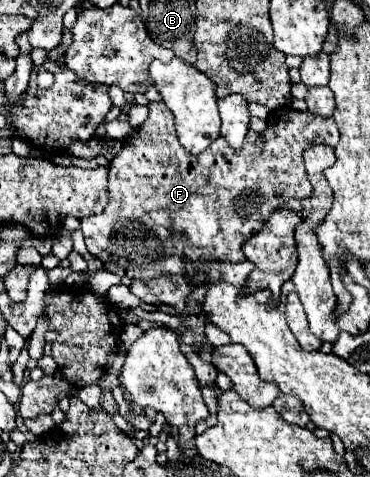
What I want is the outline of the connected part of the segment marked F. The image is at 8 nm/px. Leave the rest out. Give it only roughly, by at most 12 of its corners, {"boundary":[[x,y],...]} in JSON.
{"boundary":[[148,103],[82,219],[120,277],[242,261],[312,185],[302,153],[334,119],[270,111],[264,147],[182,149]]}

